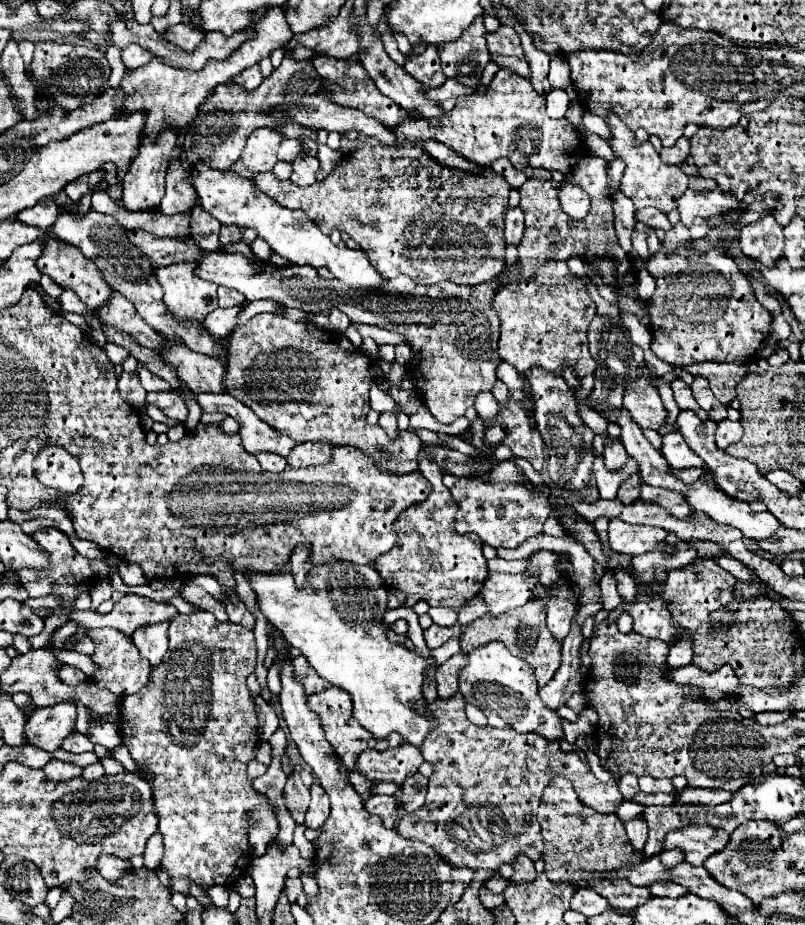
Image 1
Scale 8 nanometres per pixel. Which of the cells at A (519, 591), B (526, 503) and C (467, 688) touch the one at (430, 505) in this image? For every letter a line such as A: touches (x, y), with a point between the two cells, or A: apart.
A: touches (483, 583)
B: touches (454, 520)
C: apart

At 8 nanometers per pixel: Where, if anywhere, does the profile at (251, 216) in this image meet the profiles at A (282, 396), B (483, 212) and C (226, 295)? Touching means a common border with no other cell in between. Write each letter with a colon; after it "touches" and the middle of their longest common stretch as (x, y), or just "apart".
A: apart
B: touches (290, 208)
C: apart

